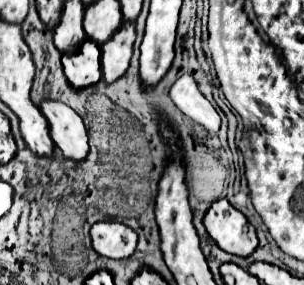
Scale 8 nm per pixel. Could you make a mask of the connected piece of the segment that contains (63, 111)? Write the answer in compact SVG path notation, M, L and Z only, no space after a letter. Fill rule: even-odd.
M41 100L39 110L49 124L53 144L63 152L63 156L75 162L83 160L89 152L89 144L81 116L59 100Z

